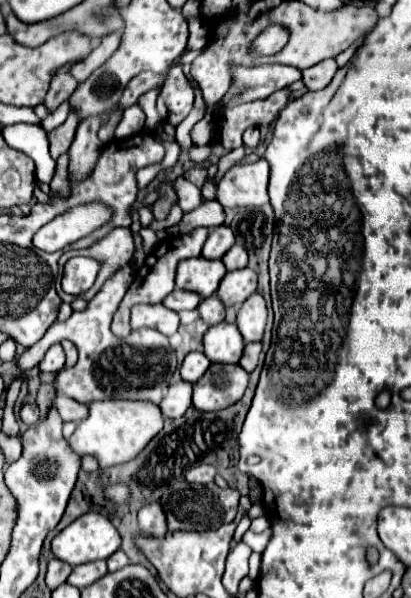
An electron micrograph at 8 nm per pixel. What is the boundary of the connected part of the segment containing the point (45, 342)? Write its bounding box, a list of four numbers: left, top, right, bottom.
[19,267,176,405]

